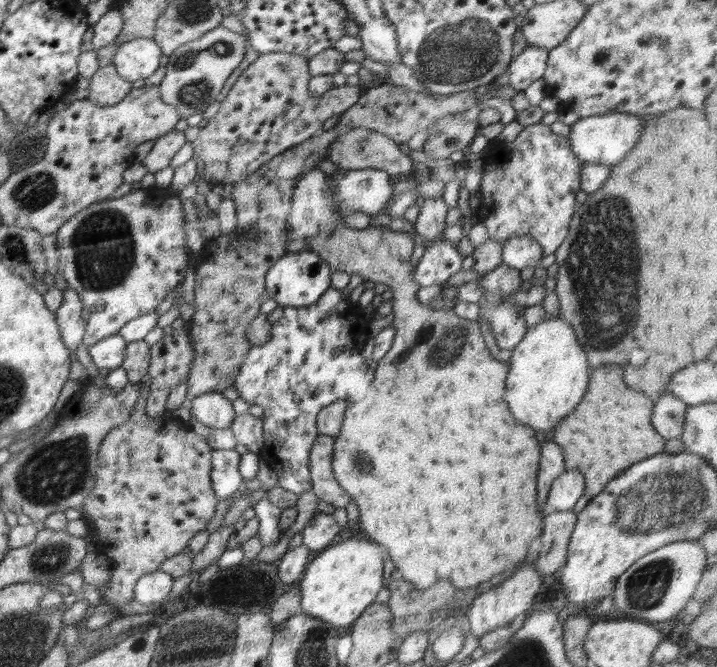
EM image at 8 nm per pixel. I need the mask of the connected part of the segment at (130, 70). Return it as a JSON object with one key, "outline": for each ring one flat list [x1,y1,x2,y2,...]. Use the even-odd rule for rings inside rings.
{"outline":[[140,37,123,42,116,49,112,62,120,78,134,83,155,74,160,68,161,58,163,54,156,41]]}

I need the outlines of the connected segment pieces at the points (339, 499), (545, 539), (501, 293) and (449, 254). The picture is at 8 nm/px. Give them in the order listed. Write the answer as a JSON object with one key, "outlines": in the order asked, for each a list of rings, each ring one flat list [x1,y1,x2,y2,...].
{"outlines":[[[318,435,309,451,309,471,313,493,324,502,335,508,345,508,351,496,334,478,331,456,334,450,335,437]],[[562,510,544,518,542,526,542,548,536,560,536,568,545,574,552,574,567,561,567,548,577,521,577,514,571,510]],[[500,263,494,270,486,274,480,274,483,276,478,281,478,286,486,293,486,296,478,303,480,307,478,322,488,323,490,332,494,334,494,339,496,339,496,346,500,350,512,351,524,339,524,334,529,329,523,316,525,312,524,306,521,306,520,303,510,304,508,302,508,297,514,293,518,293,518,289,520,289,520,271,520,269]],[[446,239,429,243,414,269,414,281,419,287,441,285,461,270,462,255]]]}

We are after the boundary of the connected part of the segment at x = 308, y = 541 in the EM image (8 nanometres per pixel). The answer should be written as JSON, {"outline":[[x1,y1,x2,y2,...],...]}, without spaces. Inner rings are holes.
{"outline":[[317,512,306,522,306,528,301,532,303,545,310,551,325,549,338,532,340,532,340,526,336,523,333,514]]}

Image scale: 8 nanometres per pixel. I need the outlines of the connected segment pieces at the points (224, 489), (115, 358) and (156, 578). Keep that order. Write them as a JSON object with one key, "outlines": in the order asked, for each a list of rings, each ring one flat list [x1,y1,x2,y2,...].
{"outlines":[[[235,448,212,451,210,478,218,498,228,498,243,484,244,478,238,472,240,457]],[[111,334,88,348,92,362,98,368,120,367,126,355,127,341,120,334]],[[160,569,141,576,133,588,133,598,142,604,164,600,172,588,175,578]]]}

